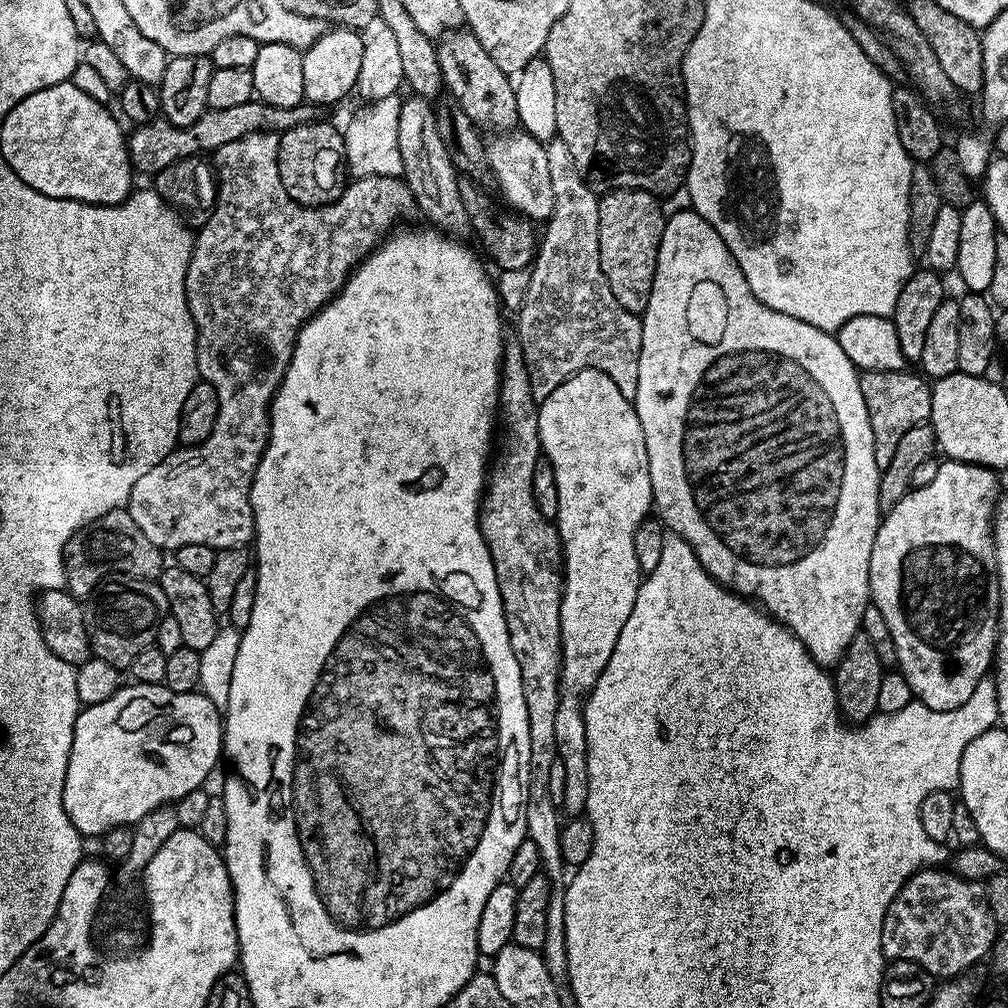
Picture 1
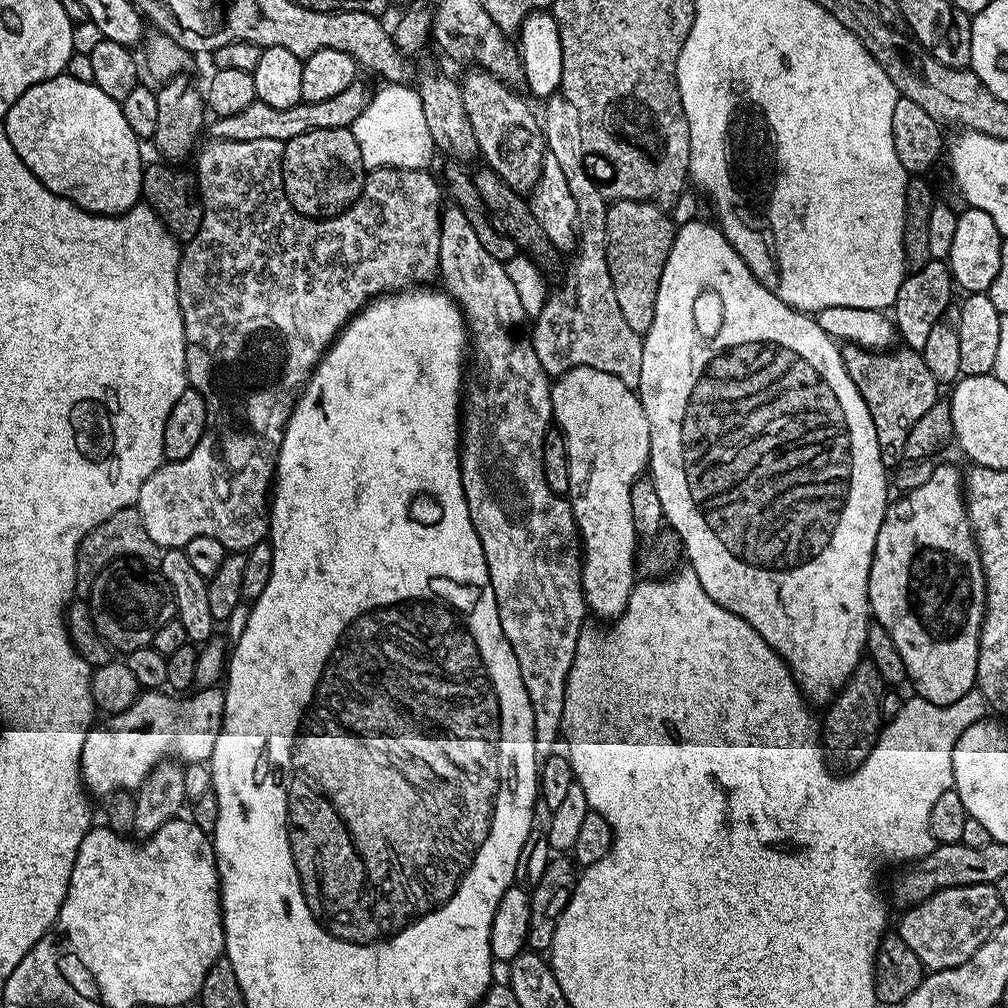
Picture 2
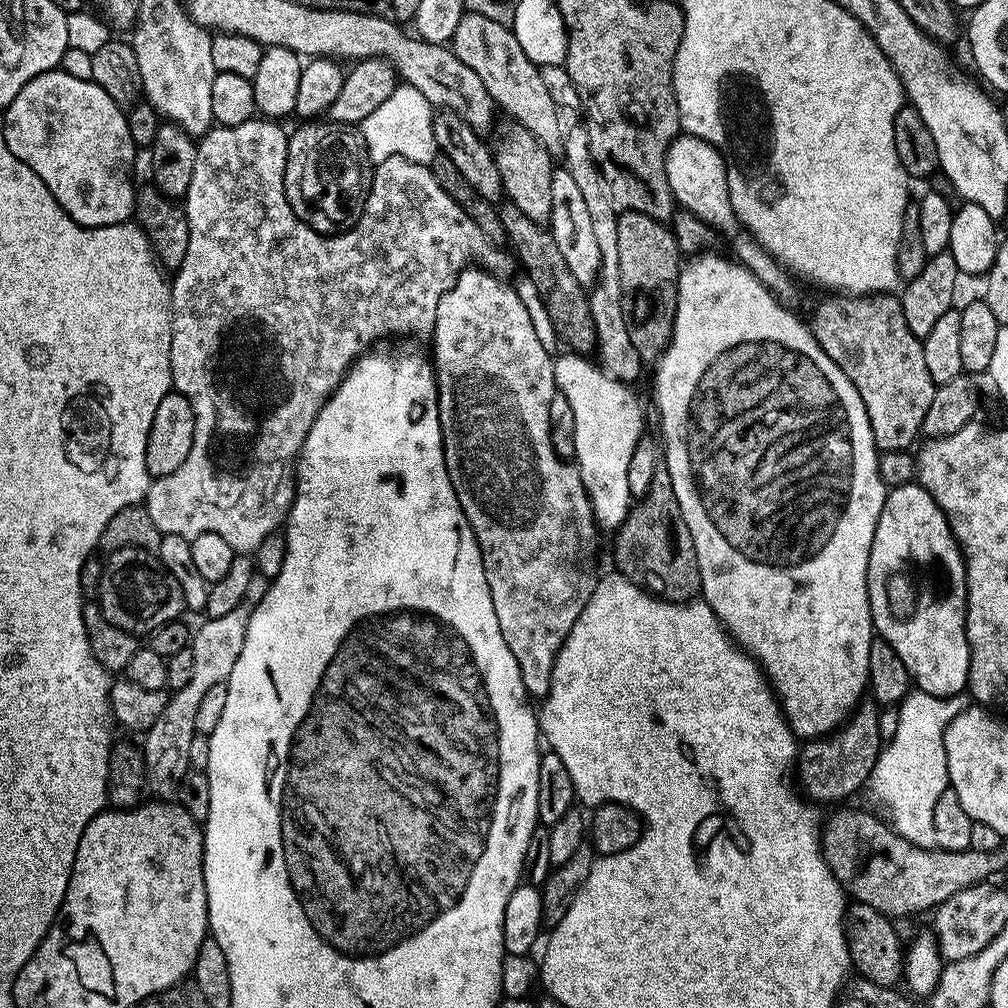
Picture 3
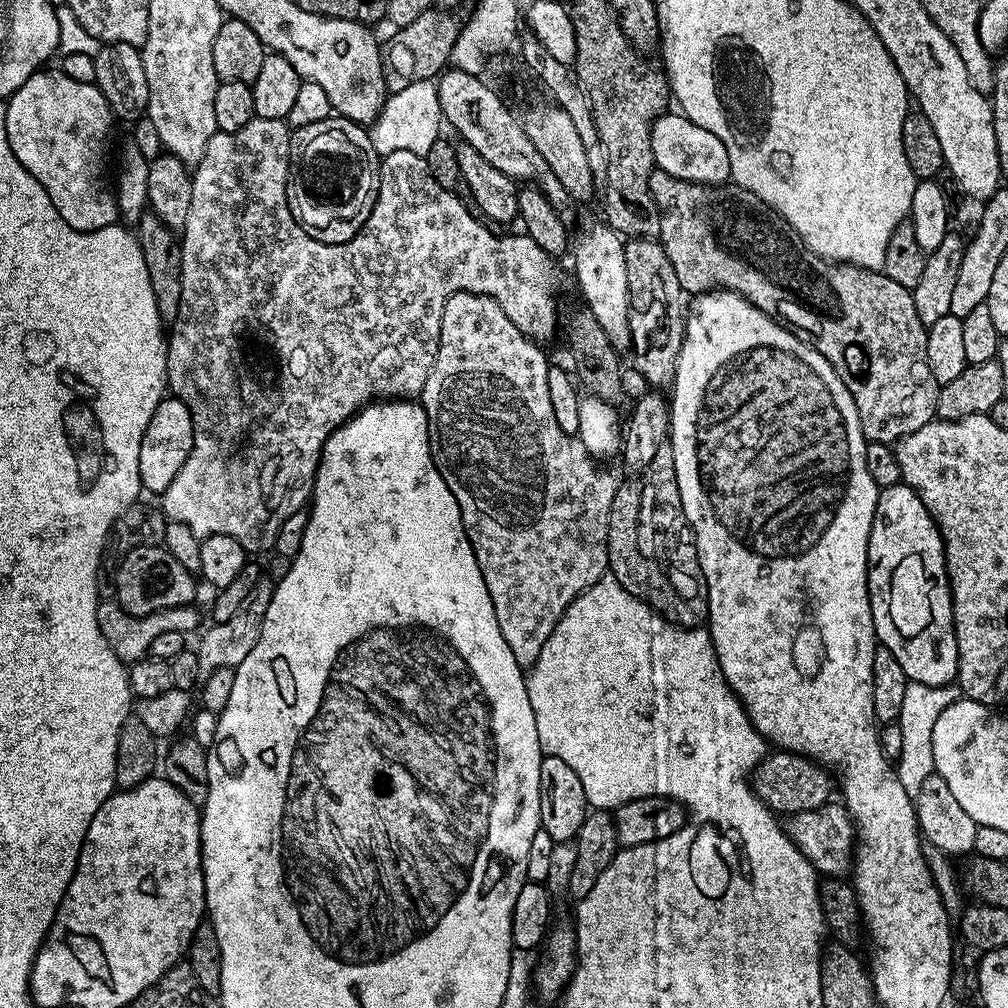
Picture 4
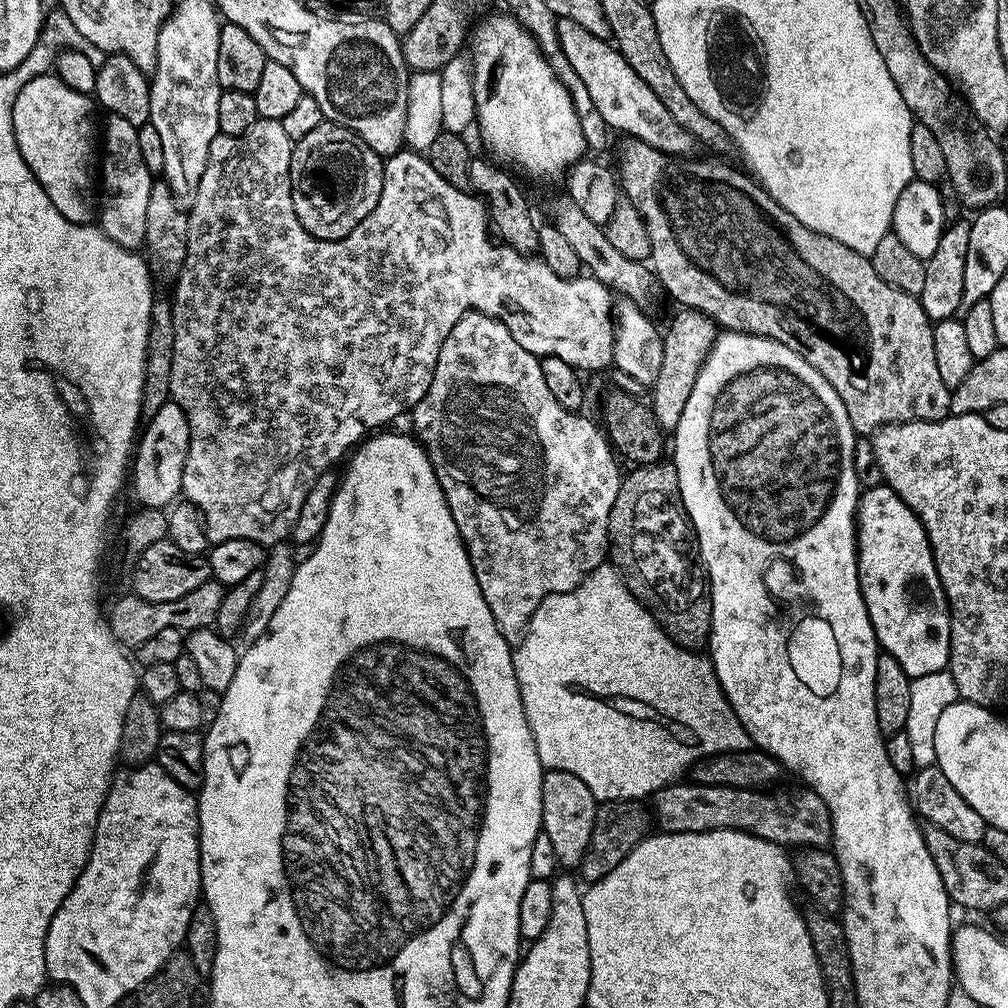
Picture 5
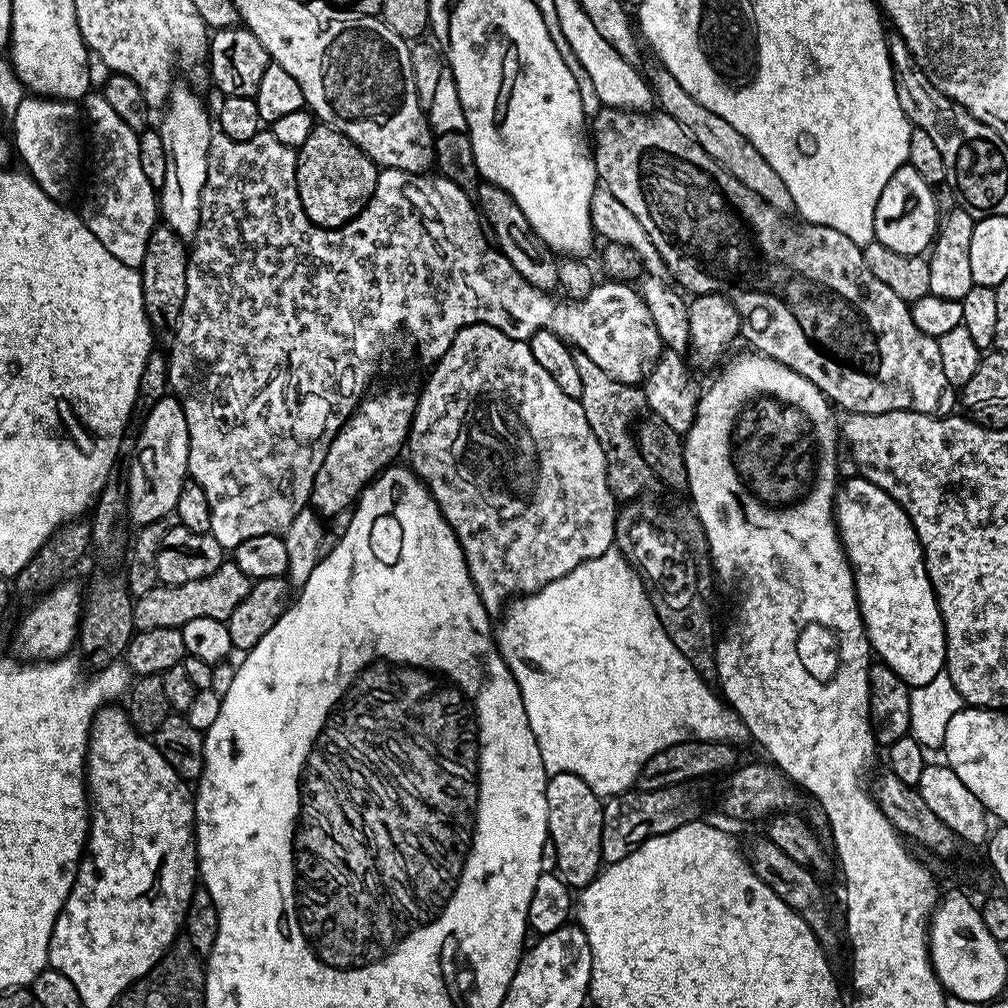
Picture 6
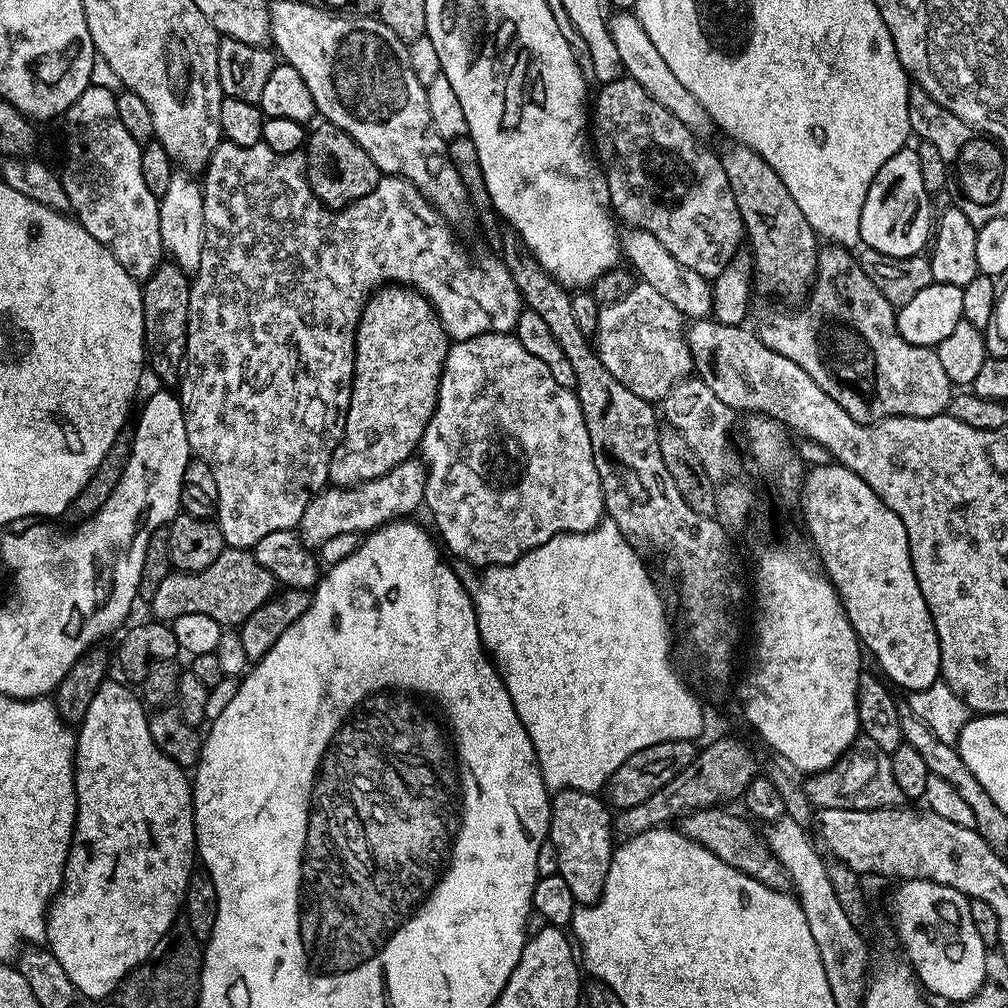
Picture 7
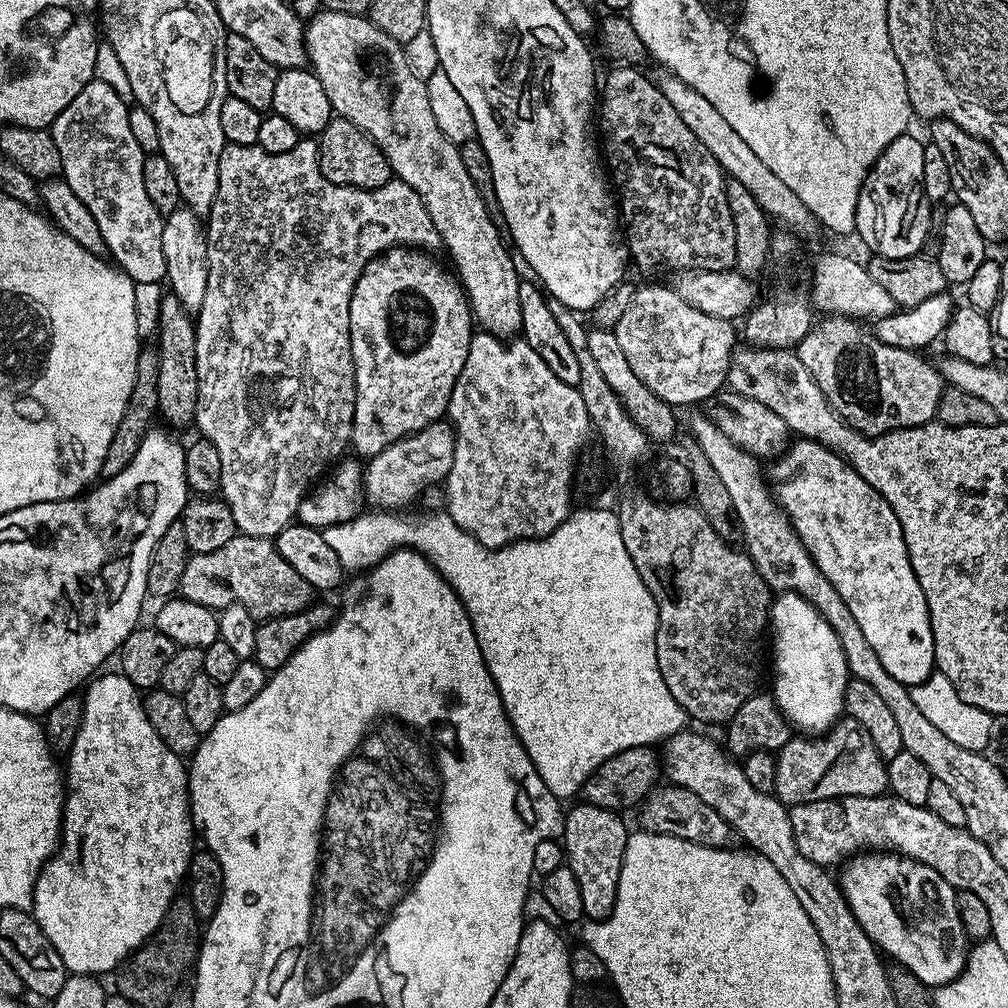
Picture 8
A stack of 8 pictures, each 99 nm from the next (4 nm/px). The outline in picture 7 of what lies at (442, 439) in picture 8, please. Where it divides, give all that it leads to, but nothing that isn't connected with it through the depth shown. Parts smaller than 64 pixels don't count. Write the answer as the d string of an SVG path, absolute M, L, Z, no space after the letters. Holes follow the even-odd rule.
M409 458L391 468L385 476L351 486L332 486L321 490L308 501L298 525L298 534L309 548L316 550L343 532L367 534L381 524L411 517L411 512L424 504L427 481L427 467L419 459Z

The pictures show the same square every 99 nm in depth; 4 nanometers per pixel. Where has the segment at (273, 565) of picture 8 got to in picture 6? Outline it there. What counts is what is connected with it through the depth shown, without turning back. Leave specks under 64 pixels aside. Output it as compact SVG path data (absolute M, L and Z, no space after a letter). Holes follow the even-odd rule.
M225 562L201 580L181 584L160 584L135 597L132 606L132 623L139 630L158 630L159 628L183 628L193 618L214 618L227 621L228 616L246 598L250 587L250 577L238 570L235 562Z

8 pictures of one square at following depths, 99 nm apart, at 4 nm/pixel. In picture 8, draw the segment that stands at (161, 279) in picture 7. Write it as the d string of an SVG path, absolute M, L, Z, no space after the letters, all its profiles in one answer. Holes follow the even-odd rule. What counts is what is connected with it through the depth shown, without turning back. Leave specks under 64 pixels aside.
M165 294L156 312L156 324L160 327L158 351L158 412L165 416L171 427L184 428L196 419L196 395L198 394L198 366L196 365L196 325L194 318L178 302L178 298Z

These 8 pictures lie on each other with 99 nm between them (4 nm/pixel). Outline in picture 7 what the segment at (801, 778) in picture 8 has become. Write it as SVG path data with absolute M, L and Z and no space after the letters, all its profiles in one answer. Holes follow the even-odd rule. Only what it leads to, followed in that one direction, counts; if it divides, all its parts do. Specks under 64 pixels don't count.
M861 735L839 764L809 775L806 789L813 805L820 808L853 808L854 810L878 810L898 808L906 797L894 782L894 766L889 752L882 750L869 736Z

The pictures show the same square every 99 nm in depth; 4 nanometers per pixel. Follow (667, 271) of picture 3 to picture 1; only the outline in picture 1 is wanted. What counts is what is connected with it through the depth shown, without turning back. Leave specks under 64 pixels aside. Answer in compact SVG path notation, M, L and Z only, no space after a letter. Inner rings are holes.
M635 188L605 191L599 202L599 265L624 310L643 315L652 293L658 250L667 220L655 193Z

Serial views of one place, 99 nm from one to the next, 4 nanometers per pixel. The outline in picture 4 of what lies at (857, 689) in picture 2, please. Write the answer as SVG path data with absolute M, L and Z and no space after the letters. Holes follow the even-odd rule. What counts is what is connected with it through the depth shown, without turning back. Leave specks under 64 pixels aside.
M769 751L764 761L751 772L750 783L754 794L771 812L785 817L802 814L802 810L818 810L818 806L829 803L834 796L833 773L825 765L796 752Z

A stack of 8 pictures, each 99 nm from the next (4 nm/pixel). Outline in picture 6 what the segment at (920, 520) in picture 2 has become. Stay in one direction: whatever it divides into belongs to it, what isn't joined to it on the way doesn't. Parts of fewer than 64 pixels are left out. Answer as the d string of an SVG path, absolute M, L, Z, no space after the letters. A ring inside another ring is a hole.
M853 476L853 480L845 479L836 493L836 529L840 531L840 542L852 568L856 601L864 628L868 631L868 643L872 645L873 653L888 664L898 678L905 680L912 688L926 686L926 682L931 682L936 675L945 671L946 638L936 595L924 565L924 550L904 507L890 498L886 490L874 486L863 476Z

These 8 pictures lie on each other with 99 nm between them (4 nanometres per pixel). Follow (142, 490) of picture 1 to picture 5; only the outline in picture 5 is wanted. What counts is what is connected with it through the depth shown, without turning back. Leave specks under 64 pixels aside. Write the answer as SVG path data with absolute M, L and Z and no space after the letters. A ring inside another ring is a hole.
M259 118L254 126L250 126L250 130L240 136L214 137L210 142L206 170L202 170L202 182L198 182L196 197L190 202L186 262L174 281L176 296L171 297L174 350L169 394L171 403L178 405L186 414L186 422L190 426L190 442L180 491L183 499L200 512L204 532L212 542L246 538L265 546L281 543L291 533L292 523L298 518L298 510L302 510L302 502L306 502L306 494L310 494L310 486L314 486L316 479L329 471L335 460L343 461L350 450L355 449L369 434L391 425L388 423L395 416L402 415L404 411L405 415L416 407L434 378L438 350L442 350L446 334L454 330L456 323L467 312L481 312L502 322L506 330L514 334L514 342L518 342L522 350L530 350L530 354L541 358L562 358L562 362L581 373L596 372L612 364L614 296L610 288L589 274L560 278L554 274L554 270L550 270L550 266L546 266L544 260L532 254L516 252L503 242L497 243L490 235L485 213L477 197L463 188L450 186L450 182L446 182L446 178L442 178L442 174L430 166L427 155L416 150L401 150L395 156L387 157L378 206L374 206L374 210L370 210L370 214L366 214L366 218L362 218L362 222L358 222L358 226L354 226L346 238L319 240L302 227L298 222L298 214L294 214L290 182L293 143L286 130L282 130L279 120Z

